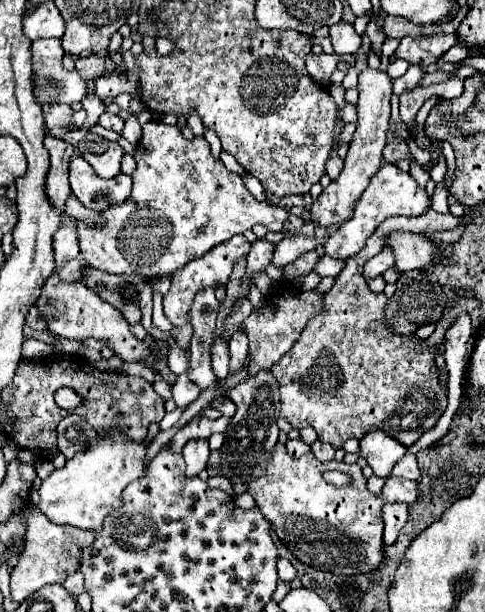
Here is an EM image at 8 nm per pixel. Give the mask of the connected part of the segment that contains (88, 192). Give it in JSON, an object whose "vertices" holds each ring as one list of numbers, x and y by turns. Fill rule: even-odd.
{"vertices":[[74,156,70,162,70,186,86,208,98,212,110,204,118,204,118,200,126,200,132,188,132,178,118,174,116,178,104,180,84,158]]}

